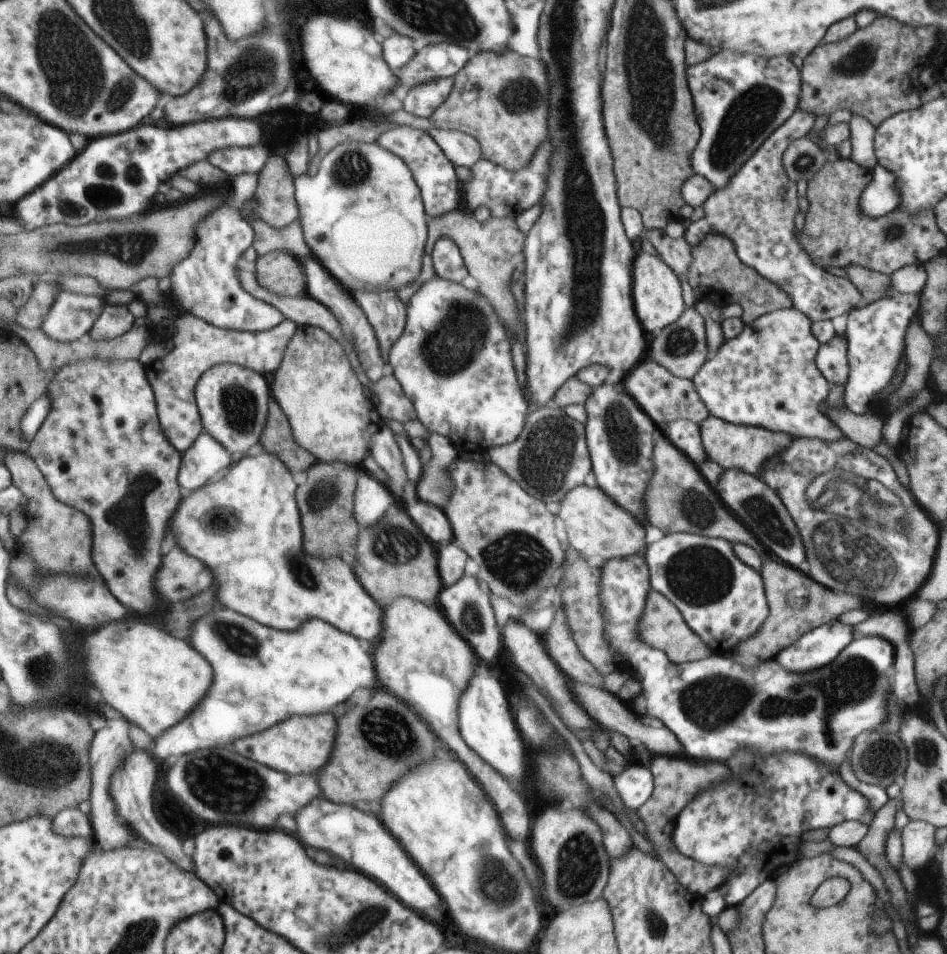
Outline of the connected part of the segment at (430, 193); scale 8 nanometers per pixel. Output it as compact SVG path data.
M395 125L381 133L375 139L375 143L383 150L397 155L407 164L416 185L421 189L421 198L424 199L425 210L430 217L443 217L446 213L451 213L463 206L461 194L459 194L459 182L455 178L450 159L443 156L443 151L428 131L412 129L406 125L399 127Z

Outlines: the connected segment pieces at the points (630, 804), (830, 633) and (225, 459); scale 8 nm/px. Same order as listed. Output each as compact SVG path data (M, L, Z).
M637 759L626 764L625 768L612 778L612 782L623 805L629 811L638 809L651 796L653 778L647 768L639 766Z
M840 621L818 626L802 634L773 658L778 665L795 674L811 673L829 665L852 641L853 625Z
M204 431L181 456L179 486L197 490L225 475L233 465L232 452L212 434Z

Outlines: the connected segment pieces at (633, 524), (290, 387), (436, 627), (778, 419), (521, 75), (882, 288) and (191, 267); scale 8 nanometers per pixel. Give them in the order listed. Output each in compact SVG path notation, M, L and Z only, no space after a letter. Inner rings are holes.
M584 484L579 485L564 494L558 503L560 506L558 517L564 522L569 548L585 557L590 563L605 563L614 558L631 557L642 551L644 554L644 550L647 549L647 545L643 541L645 529L641 523L615 501L612 501L612 498L602 493L601 489L588 488Z
M298 326L284 361L274 374L272 394L285 411L299 446L312 452L319 461L359 464L382 422L363 396L348 351L321 327Z
M394 598L392 603L384 606L384 620L385 630L381 630L381 638L373 650L373 666L377 682L383 686L383 689L397 694L397 698L409 703L409 706L425 719L433 734L439 740L443 740L447 748L455 752L457 758L465 762L465 766L469 766L469 770L473 770L473 778L481 782L487 798L493 798L492 801L497 802L497 814L501 816L501 822L505 824L505 830L509 832L510 838L517 836L517 839L512 839L513 842L517 845L523 842L527 846L529 816L523 800L509 786L509 782L501 778L460 735L456 708L459 695L466 689L477 666L475 660L479 662L474 652L464 639L459 638L449 628L449 624L443 620L443 616L437 610L412 598Z
M792 306L777 309L757 317L732 339L724 341L718 351L705 362L691 379L698 398L705 405L711 417L723 419L734 425L766 428L767 430L790 434L793 437L817 439L826 443L845 440L839 428L821 416L817 405L825 402L829 394L829 384L817 370L815 358L820 344L812 334L812 320Z
M480 51L454 74L452 80L452 90L448 97L429 116L433 126L437 129L459 126L459 131L472 136L479 143L481 159L491 161L508 171L523 169L547 136L550 82L549 74L545 74L541 62L532 57L517 55L514 51Z
M849 265L844 270L848 274L849 282L852 282L853 286L860 291L864 304L885 299L888 296L890 275L868 271L857 265Z
M255 174L235 176L229 202L213 209L196 226L197 244L191 256L178 264L171 276L173 284L170 295L167 295L171 302L179 302L185 310L222 329L258 333L273 330L286 319L276 306L243 290L237 276L241 254L249 246L253 246L256 237L255 229L246 219L244 209L250 204L250 199L254 198L258 184L259 178Z

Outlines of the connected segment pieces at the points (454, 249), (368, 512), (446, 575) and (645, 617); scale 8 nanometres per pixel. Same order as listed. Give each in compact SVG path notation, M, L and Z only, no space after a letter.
M441 237L433 243L430 254L433 270L437 277L451 282L463 282L468 277L463 253L451 237Z
M362 472L357 485L356 510L354 514L362 527L374 525L379 518L384 517L387 508L392 508L393 498L390 494L377 494L377 482L367 478Z
M449 541L438 548L437 566L441 584L449 586L466 573L469 567L469 558L452 541Z
M650 587L648 589L636 624L638 638L647 646L664 652L668 660L676 665L700 661L709 656L712 653L711 648L687 625L677 606L656 590L651 590Z

